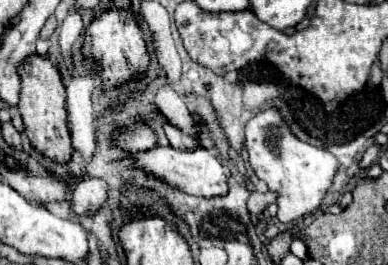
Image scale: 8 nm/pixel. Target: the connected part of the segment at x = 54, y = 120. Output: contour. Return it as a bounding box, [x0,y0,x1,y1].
[18,53,72,163]

